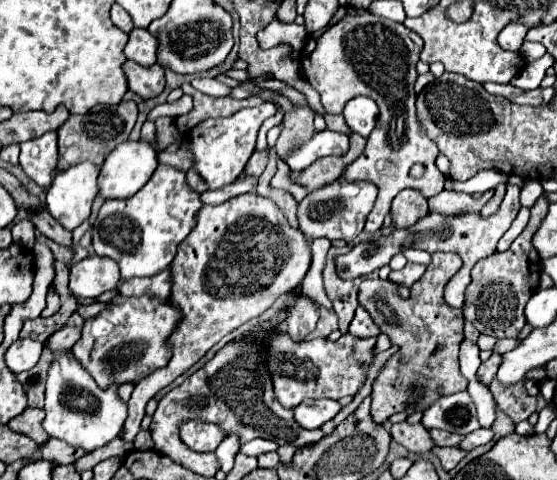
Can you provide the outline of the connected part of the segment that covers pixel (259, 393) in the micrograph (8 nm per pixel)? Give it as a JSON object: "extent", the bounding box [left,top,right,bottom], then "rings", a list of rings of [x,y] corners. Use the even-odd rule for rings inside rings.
{"extent":[149,339,325,463],"rings":[[[245,339],[227,343],[199,371],[195,371],[179,387],[171,389],[161,397],[157,411],[153,415],[153,423],[149,427],[153,435],[155,451],[179,463],[181,459],[179,427],[181,423],[191,419],[215,423],[227,435],[237,435],[239,443],[247,443],[251,439],[261,437],[261,439],[271,439],[277,445],[291,443],[295,447],[303,447],[319,441],[325,435],[321,429],[307,431],[299,427],[291,415],[291,409],[285,409],[281,403],[277,403],[273,395],[269,371],[263,365],[261,347]]]}

